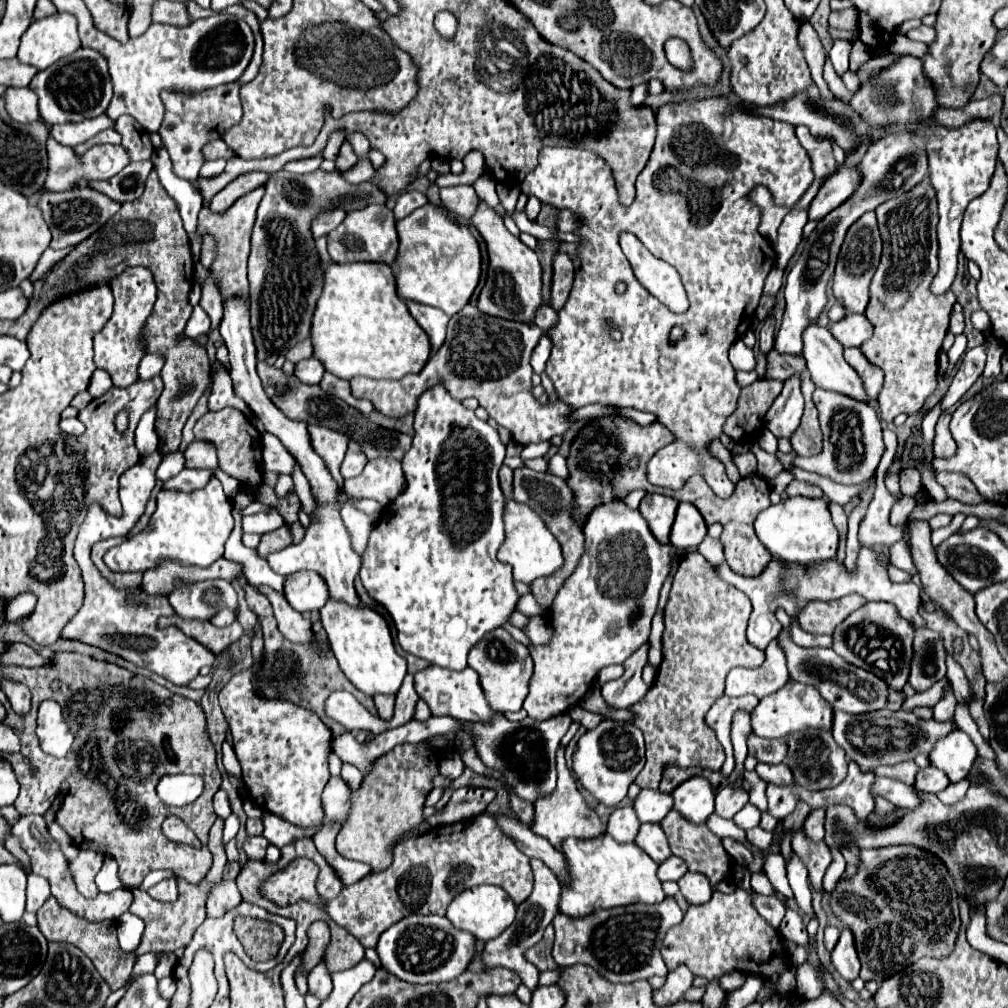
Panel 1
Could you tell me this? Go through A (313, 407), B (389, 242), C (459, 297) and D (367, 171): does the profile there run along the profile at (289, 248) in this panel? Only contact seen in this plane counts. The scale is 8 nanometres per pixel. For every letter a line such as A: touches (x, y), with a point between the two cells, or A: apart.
A: touches (265, 362)
B: touches (365, 207)
C: apart
D: touches (351, 183)

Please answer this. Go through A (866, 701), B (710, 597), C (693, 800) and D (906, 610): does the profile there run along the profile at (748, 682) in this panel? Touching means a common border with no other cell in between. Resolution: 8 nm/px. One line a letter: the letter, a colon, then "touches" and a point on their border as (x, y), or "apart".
A: touches (785, 657)
B: touches (744, 667)
C: apart
D: touches (770, 641)

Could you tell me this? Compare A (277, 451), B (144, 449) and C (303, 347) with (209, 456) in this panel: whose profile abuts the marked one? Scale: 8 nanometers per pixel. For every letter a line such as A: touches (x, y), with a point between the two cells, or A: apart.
A: apart
B: apart
C: apart

